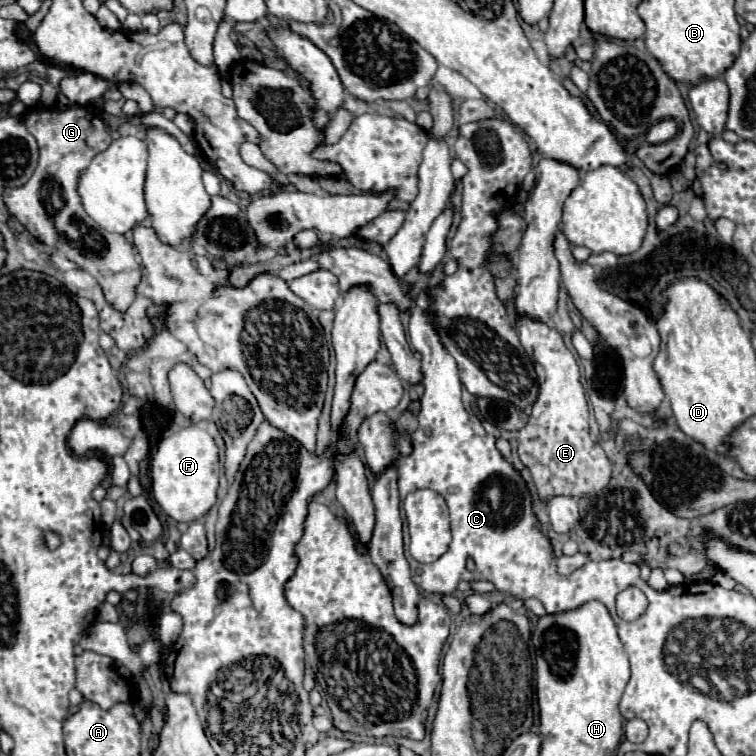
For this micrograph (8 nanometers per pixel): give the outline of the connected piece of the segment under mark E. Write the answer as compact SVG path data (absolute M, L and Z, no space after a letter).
M521 318L517 320L517 332L521 346L525 348L529 360L535 366L537 382L539 382L539 394L537 400L531 406L529 422L519 430L519 458L529 468L537 496L541 502L549 502L555 496L573 496L583 498L589 494L597 494L609 484L611 478L611 462L607 460L605 452L599 444L595 444L589 436L589 410L583 396L583 386L579 382L579 366L573 358L573 354L567 350L567 346L561 340L561 334L553 328L549 328L543 322Z

